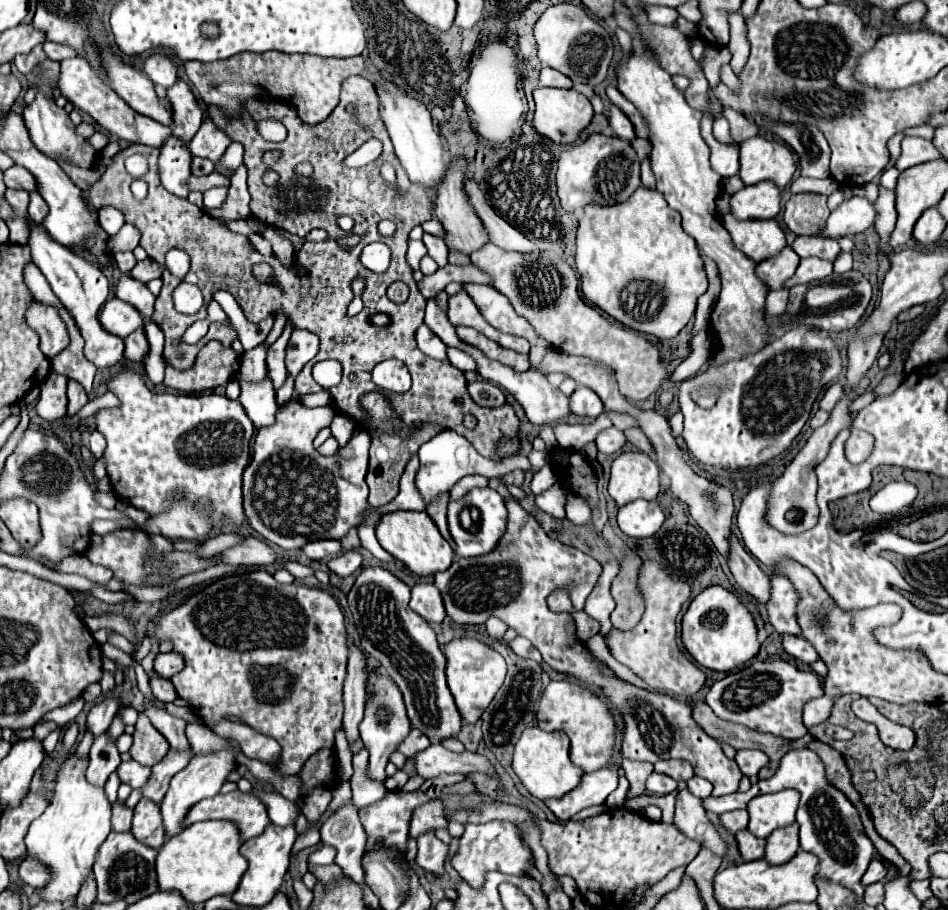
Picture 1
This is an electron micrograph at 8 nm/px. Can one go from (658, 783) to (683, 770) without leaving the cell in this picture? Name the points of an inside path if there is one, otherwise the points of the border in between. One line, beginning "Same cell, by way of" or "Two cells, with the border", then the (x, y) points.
Two cells, with the border (654, 770), (655, 772), (669, 775), (671, 778), (673, 778), (673, 780), (676, 780), (679, 784), (678, 788)

